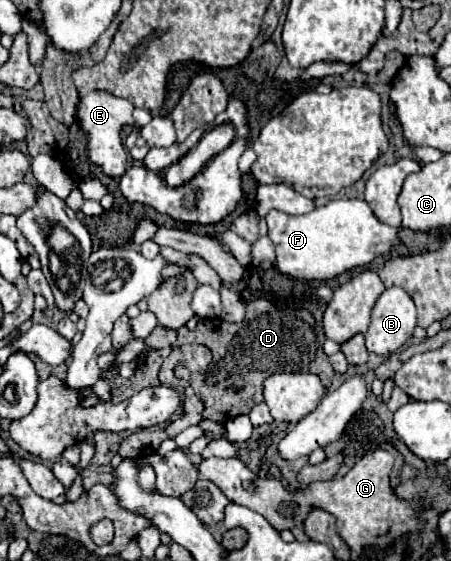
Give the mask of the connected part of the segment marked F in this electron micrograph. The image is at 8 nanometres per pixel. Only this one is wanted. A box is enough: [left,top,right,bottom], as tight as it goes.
[265,199,401,281]

